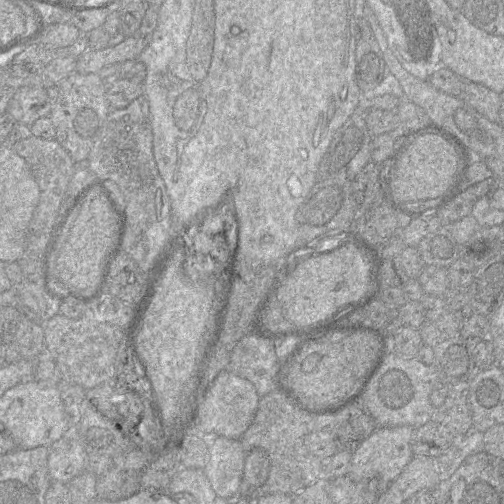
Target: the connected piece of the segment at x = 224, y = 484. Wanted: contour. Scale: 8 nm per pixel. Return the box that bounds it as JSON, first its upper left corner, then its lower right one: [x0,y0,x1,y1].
[203,438,246,501]

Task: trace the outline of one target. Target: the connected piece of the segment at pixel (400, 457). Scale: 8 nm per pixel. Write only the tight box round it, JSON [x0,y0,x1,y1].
[347,426,414,491]

